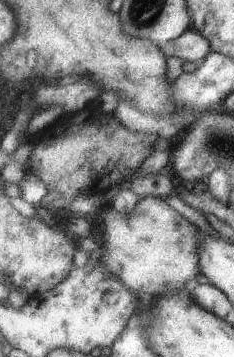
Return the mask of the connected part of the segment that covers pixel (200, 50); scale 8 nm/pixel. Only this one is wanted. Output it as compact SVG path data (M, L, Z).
M185 30L176 40L158 45L166 57L177 56L184 61L200 63L212 51L210 41L197 30Z

